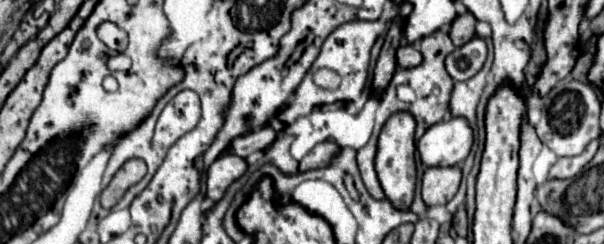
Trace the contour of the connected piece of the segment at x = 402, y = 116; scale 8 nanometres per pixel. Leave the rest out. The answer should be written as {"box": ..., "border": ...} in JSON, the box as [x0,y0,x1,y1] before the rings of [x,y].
{"box":[376,112,416,208],"border":[[[396,112],[384,124],[380,138],[378,138],[378,154],[376,154],[376,172],[384,194],[392,204],[398,208],[406,208],[412,204],[414,186],[416,186],[416,160],[414,160],[414,134],[416,134],[416,120],[410,112]]]}

